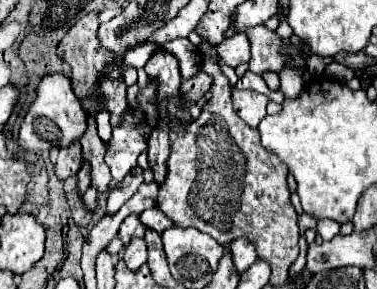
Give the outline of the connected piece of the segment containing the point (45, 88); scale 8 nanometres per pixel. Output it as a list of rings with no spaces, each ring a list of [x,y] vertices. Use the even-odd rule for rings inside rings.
[[[51,73],[45,75],[37,85],[37,97],[29,105],[27,115],[21,123],[17,145],[23,151],[33,153],[47,153],[51,149],[63,149],[71,143],[79,141],[83,137],[83,131],[87,127],[85,123],[85,111],[81,107],[81,101],[75,97],[71,81],[63,73]]]

